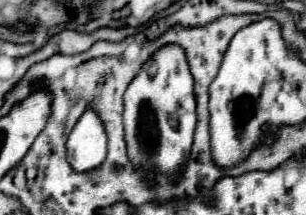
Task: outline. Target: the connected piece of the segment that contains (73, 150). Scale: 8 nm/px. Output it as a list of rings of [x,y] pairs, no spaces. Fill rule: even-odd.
[[[87,110],[67,140],[67,160],[75,172],[97,170],[107,156],[107,134],[93,110]]]

